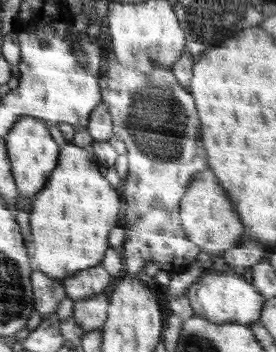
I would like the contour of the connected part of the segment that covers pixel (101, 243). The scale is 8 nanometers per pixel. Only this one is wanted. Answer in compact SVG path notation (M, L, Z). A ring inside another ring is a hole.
M68 143L63 146L58 168L51 173L44 189L28 202L27 207L30 212L31 233L35 241L34 259L39 264L39 272L49 278L63 281L81 271L98 266L106 258L106 251L110 249L108 235L111 229L117 227L121 201L117 191L107 183L107 179L99 173L97 165L91 161L91 155L85 149Z

